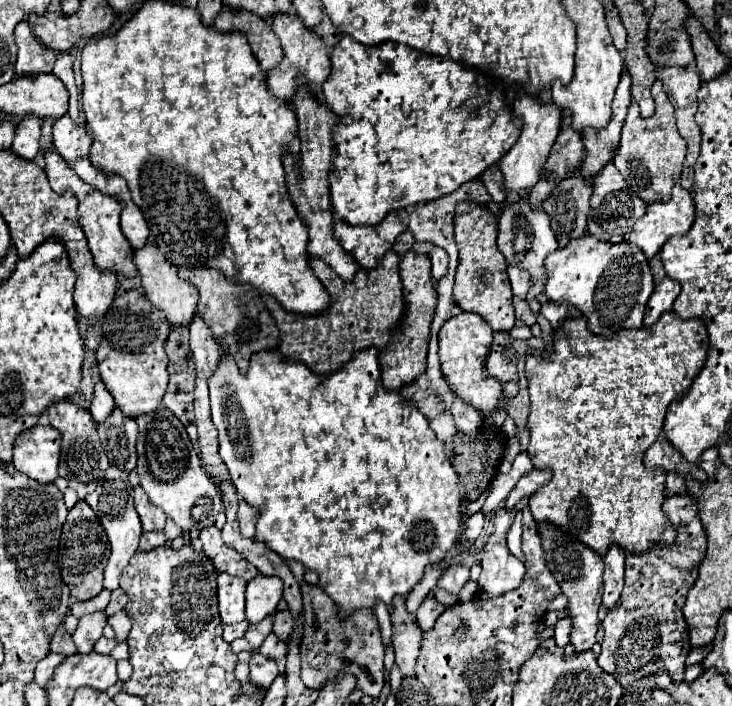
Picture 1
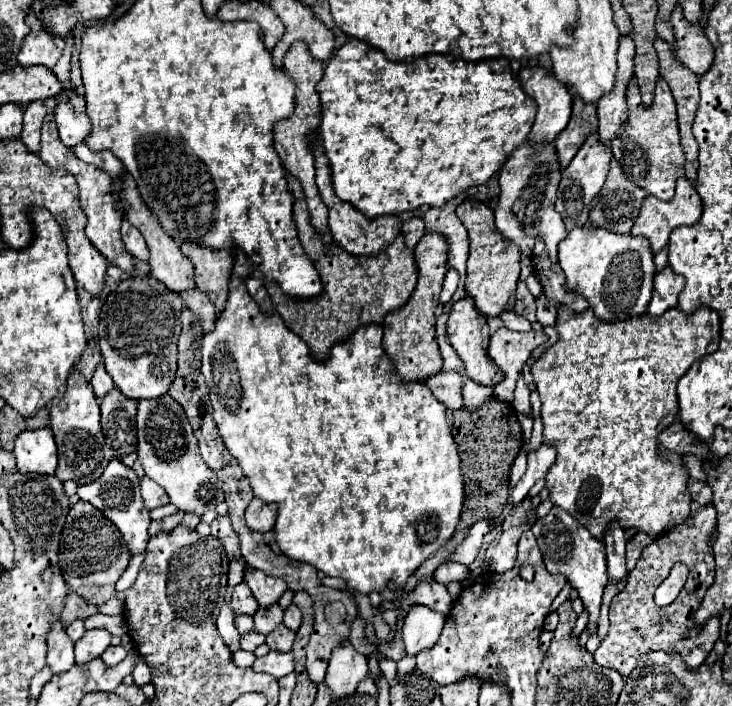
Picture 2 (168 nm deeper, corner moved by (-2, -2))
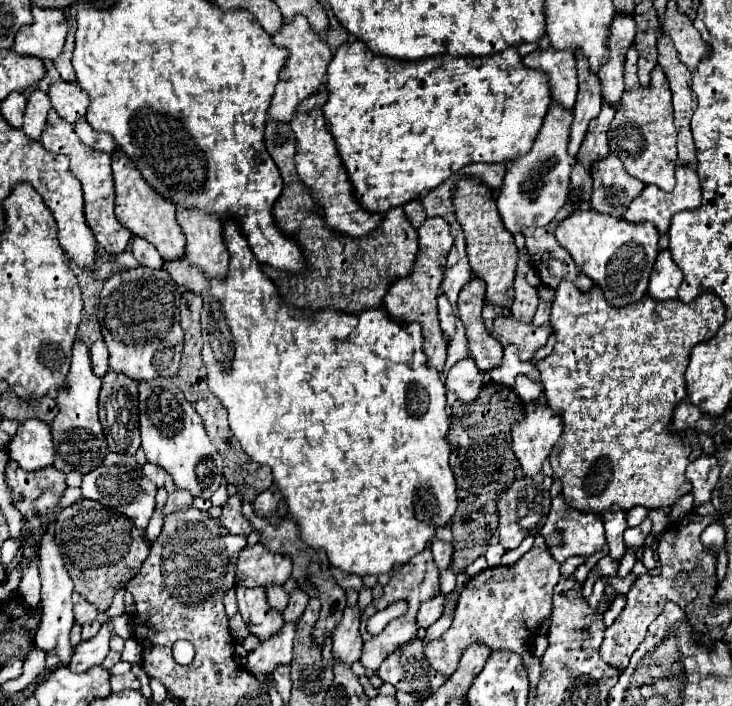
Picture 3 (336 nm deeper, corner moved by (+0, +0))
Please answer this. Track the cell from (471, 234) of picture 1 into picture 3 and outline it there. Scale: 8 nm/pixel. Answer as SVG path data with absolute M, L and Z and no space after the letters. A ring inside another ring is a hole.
M462 177L456 183L454 193L454 209L458 223L466 235L466 251L470 259L472 273L486 281L486 301L500 307L510 307L514 301L514 275L516 275L516 261L518 261L518 249L514 245L512 233L506 231L502 217L498 215L496 201L490 193L492 189L484 185L476 177Z

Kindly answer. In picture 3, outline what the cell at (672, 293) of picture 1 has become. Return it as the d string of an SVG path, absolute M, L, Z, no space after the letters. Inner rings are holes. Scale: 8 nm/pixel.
M668 249L660 251L654 271L650 275L650 285L648 285L648 295L656 301L666 301L666 299L676 299L678 289L682 283L684 275L680 267L672 261L672 255Z

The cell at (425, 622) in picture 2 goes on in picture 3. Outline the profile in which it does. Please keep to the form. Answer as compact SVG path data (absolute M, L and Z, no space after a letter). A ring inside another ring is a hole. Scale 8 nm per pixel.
M436 595L434 599L430 599L430 601L420 605L418 625L422 625L426 629L434 621L438 621L442 617L442 613L444 613L444 595Z

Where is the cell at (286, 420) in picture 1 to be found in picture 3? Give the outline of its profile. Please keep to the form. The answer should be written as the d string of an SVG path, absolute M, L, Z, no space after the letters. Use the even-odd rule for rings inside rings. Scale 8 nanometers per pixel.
M226 221L224 223L224 241L226 241L226 247L230 251L230 267L228 267L228 273L224 279L208 279L210 283L210 291L202 297L204 301L204 307L202 307L202 317L200 317L200 325L202 325L202 337L204 337L204 347L202 347L202 357L204 357L204 363L206 363L206 369L208 369L208 385L210 385L210 391L222 401L222 405L228 409L228 421L230 421L230 429L234 433L234 437L240 441L242 449L248 453L248 457L260 465L268 465L274 473L274 483L278 485L278 489L282 491L286 503L288 503L288 511L292 515L292 519L300 525L300 531L302 531L302 541L308 543L310 547L314 549L324 549L326 555L328 555L328 561L332 567L338 567L346 573L356 573L360 577L366 577L366 575L380 575L380 573L388 573L394 563L406 563L410 561L414 555L418 555L428 541L434 541L434 531L436 527L440 525L446 525L450 521L450 517L454 515L456 507L458 507L458 497L456 497L456 481L454 481L454 475L450 471L450 465L448 465L448 457L450 457L450 443L446 439L446 433L450 429L450 417L446 413L446 395L444 395L444 383L440 379L440 373L430 369L428 367L428 357L422 349L422 325L420 323L400 323L396 319L392 319L388 315L388 311L384 307L376 307L376 309L370 309L370 311L362 311L362 315L342 315L342 311L318 311L318 315L310 315L310 311L294 311L294 307L286 307L282 303L282 297L278 295L278 289L274 287L274 283L260 271L260 265L258 261L254 259L254 253L250 251L250 245L246 243L246 237L242 235L242 229L238 227L238 221Z

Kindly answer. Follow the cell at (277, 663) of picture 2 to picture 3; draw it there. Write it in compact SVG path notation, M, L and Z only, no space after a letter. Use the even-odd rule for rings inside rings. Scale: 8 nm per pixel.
M284 623L280 635L272 635L270 639L262 641L254 651L248 653L248 671L254 675L268 675L276 665L288 665L292 659L294 633L296 623Z

